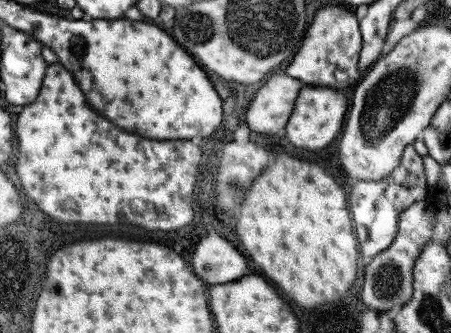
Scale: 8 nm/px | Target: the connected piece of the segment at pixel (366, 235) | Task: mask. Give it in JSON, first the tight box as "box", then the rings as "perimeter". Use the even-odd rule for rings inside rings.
{"box":[348,145,427,263],"perimeter":[[[412,145],[403,149],[399,164],[384,179],[357,181],[350,187],[348,211],[364,263],[392,243],[397,232],[398,215],[412,203],[425,199],[427,193],[421,156],[416,154]]]}

